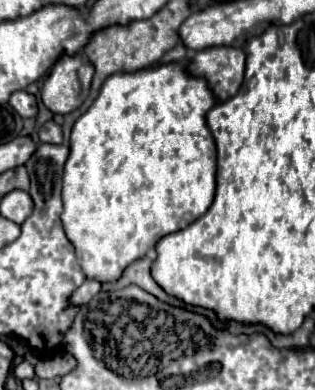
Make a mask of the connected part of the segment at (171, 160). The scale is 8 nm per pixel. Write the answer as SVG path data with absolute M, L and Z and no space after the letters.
M167 63L167 65L159 65L159 67L141 69L137 73L115 73L115 75L111 75L103 83L99 97L93 101L93 105L87 109L87 113L83 113L75 121L73 133L71 133L71 153L69 153L69 159L65 163L65 171L63 171L63 203L65 203L65 209L61 213L61 221L63 221L63 227L65 227L65 233L67 233L69 241L75 247L75 255L77 255L79 265L81 265L87 279L95 279L99 283L119 281L121 273L133 261L145 257L147 249L155 247L155 243L161 237L187 227L189 223L199 219L209 209L209 205L213 203L213 197L215 197L215 159L217 159L217 151L215 151L215 141L213 141L213 135L207 127L205 115L213 105L215 105L215 97L213 97L211 89L207 87L205 79L191 77L185 71L183 65Z

